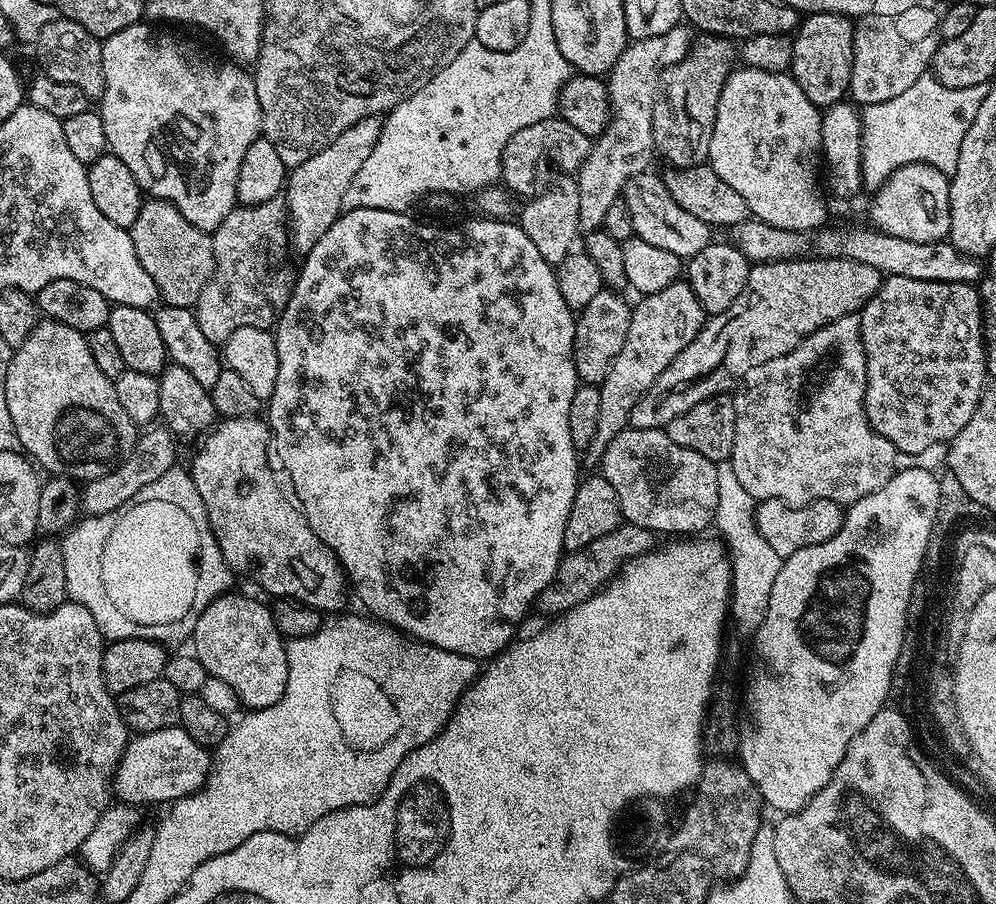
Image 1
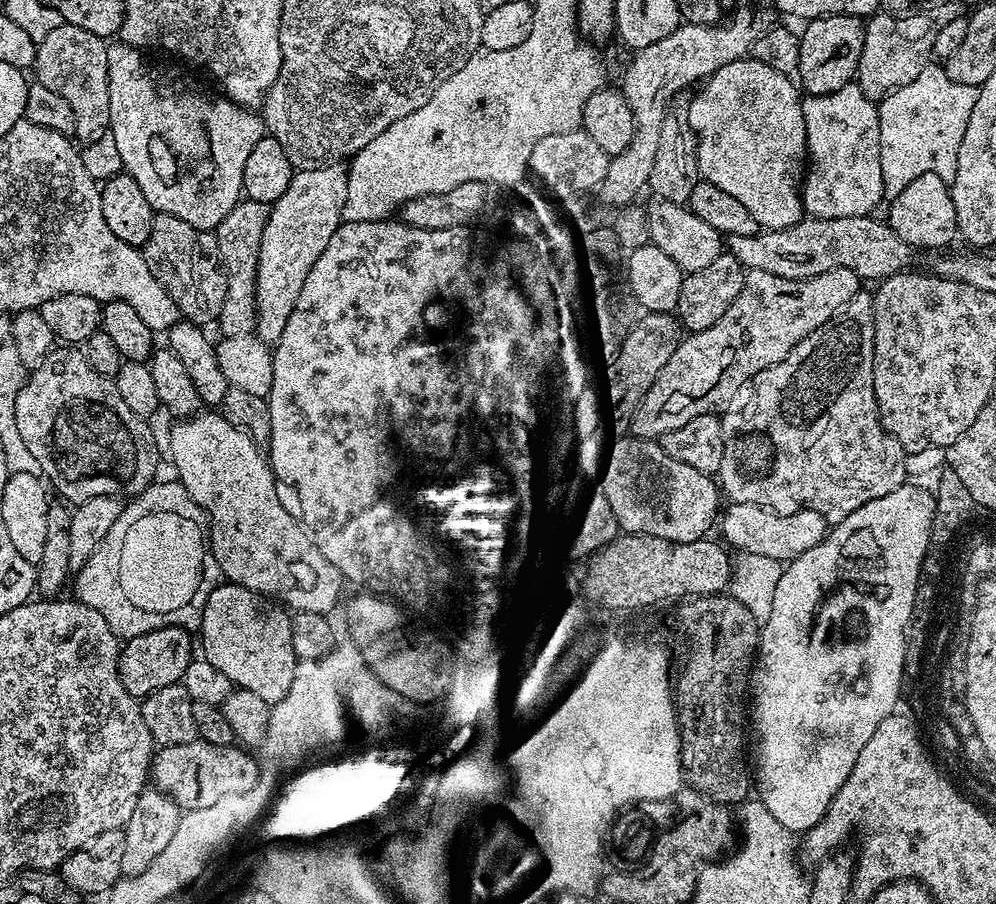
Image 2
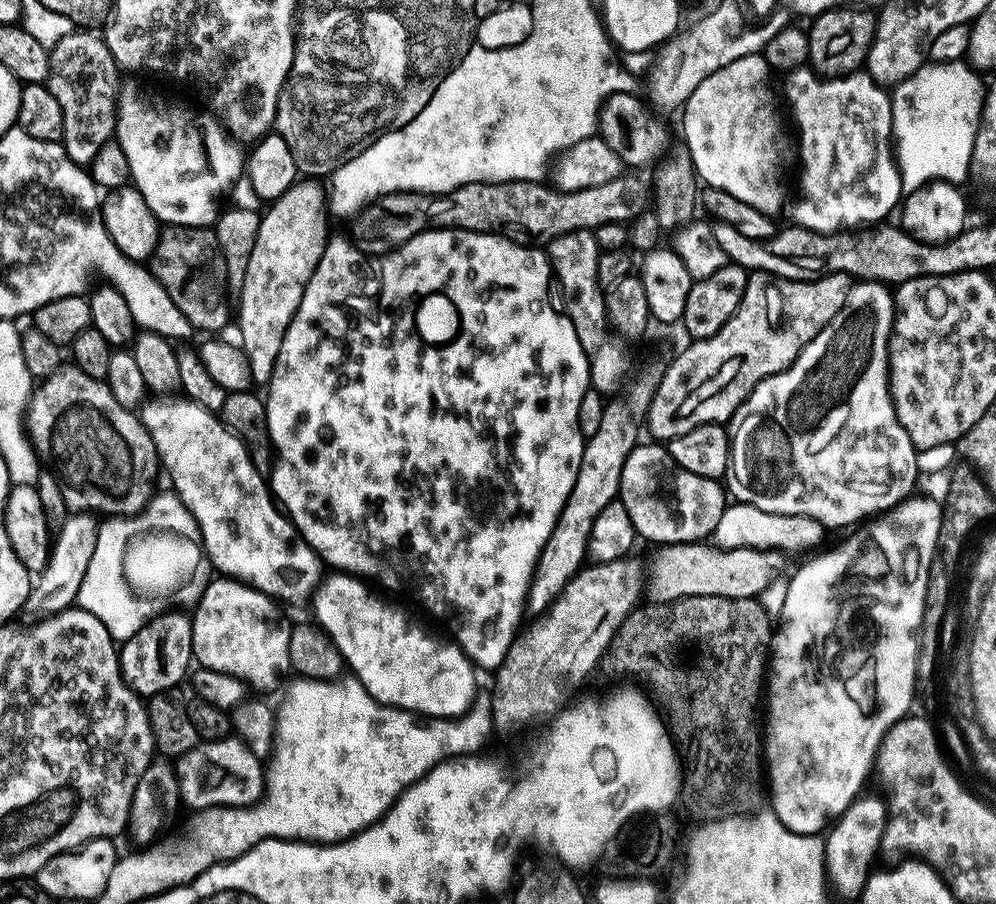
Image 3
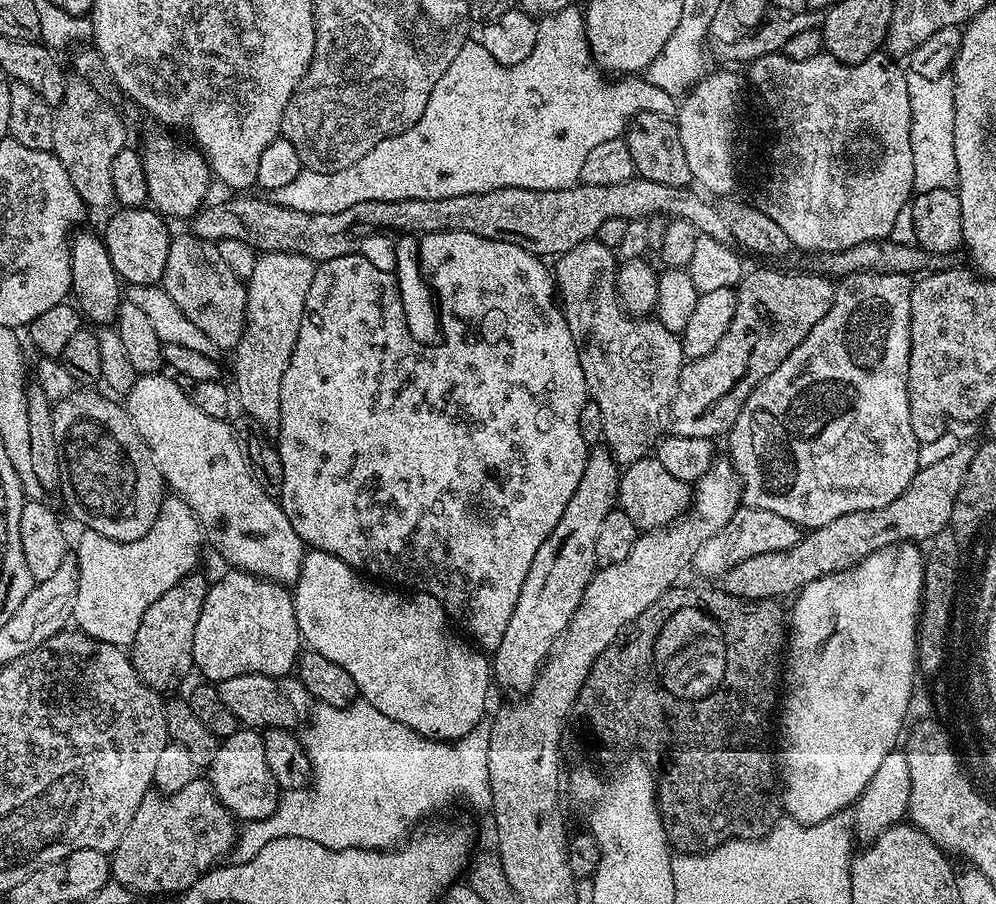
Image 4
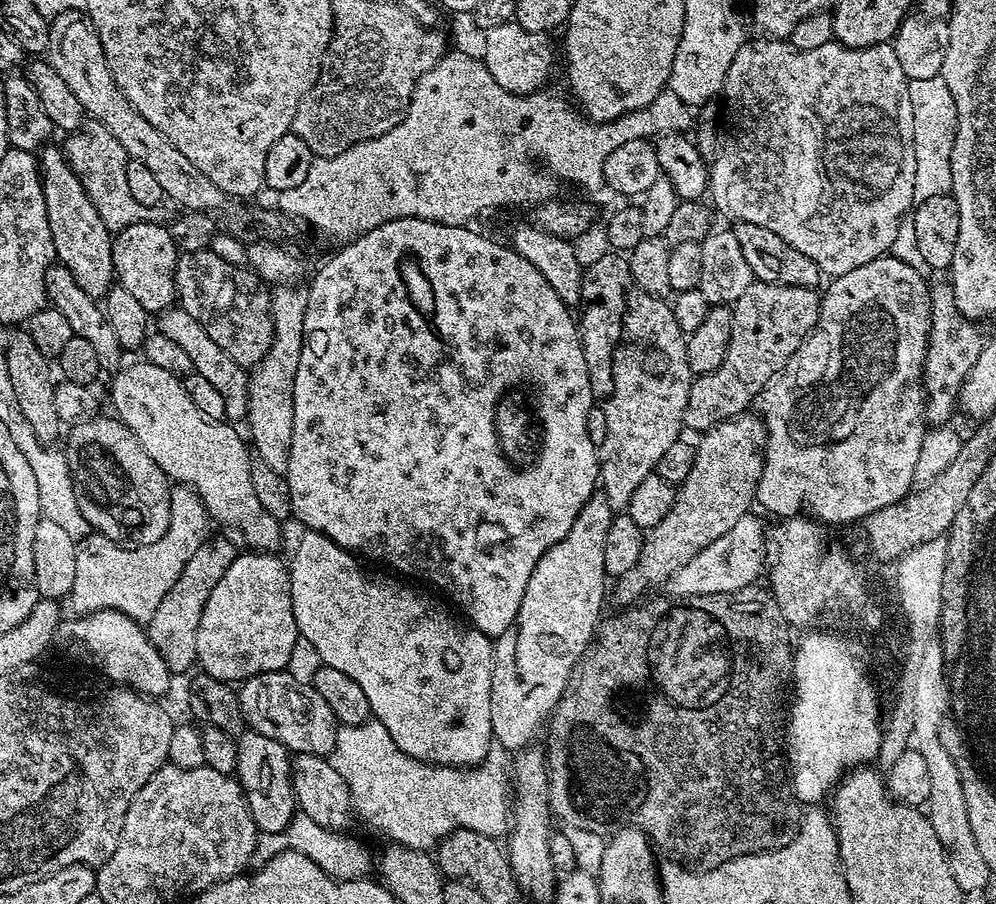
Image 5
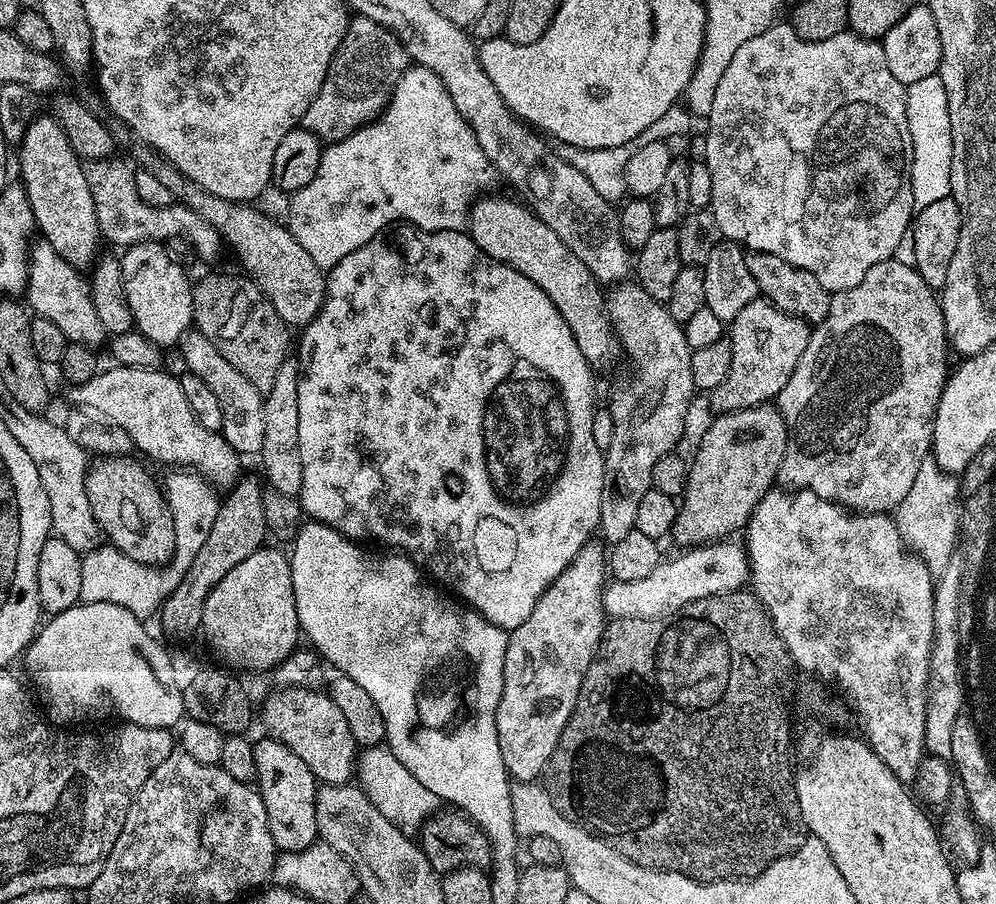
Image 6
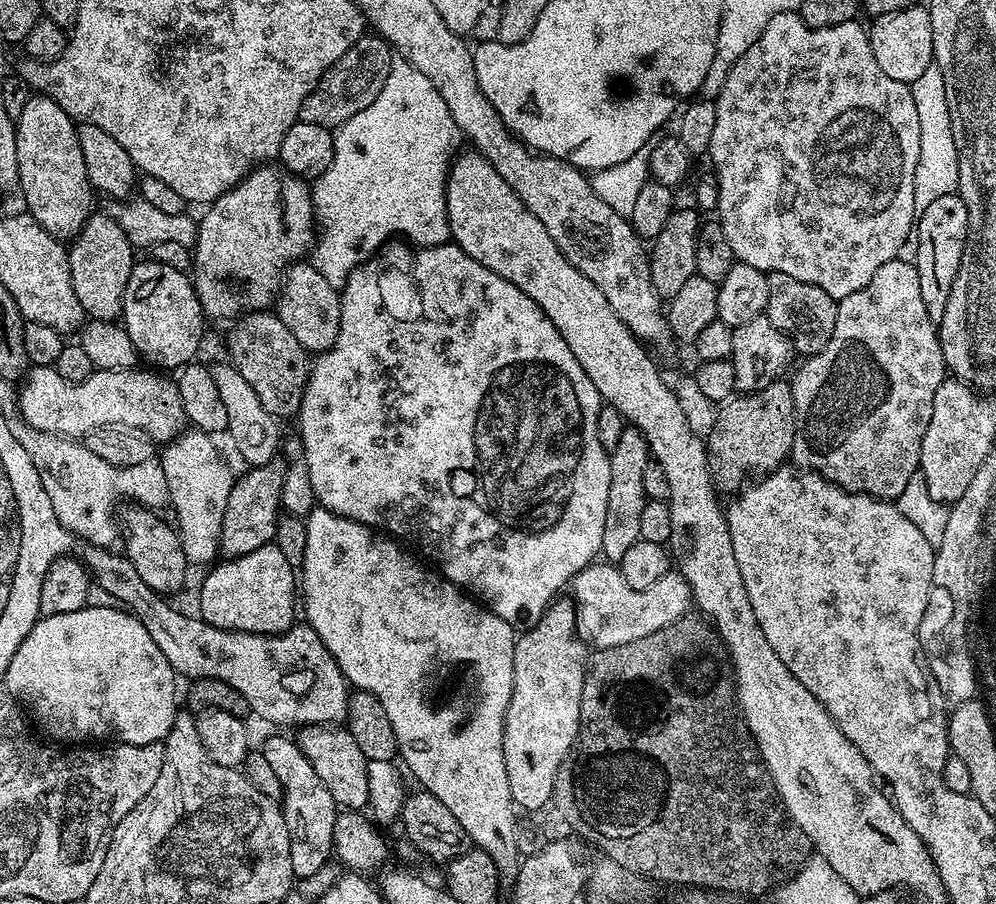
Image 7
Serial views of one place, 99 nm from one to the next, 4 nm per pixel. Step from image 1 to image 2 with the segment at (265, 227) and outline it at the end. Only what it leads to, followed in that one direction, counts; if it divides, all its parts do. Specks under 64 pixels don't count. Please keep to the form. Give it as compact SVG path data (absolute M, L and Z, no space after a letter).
M244 198L222 218L214 230L220 247L220 263L224 265L226 278L226 296L220 310L219 335L237 336L243 332L252 332L256 326L256 263L262 240L262 230L268 221L269 205Z

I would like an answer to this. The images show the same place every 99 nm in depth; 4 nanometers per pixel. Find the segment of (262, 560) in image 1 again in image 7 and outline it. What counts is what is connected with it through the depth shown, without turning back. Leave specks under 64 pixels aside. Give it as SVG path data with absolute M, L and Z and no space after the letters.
M137 366L126 370L93 370L90 378L86 378L86 382L66 382L66 378L62 378L62 374L58 374L55 367L29 367L18 388L20 416L32 428L53 432L55 436L83 438L92 428L103 424L121 424L135 426L136 429L145 432L151 440L167 442L185 431L186 421L182 410L182 398L176 389L175 379L167 380L164 377L167 375L159 371L143 372L142 368Z

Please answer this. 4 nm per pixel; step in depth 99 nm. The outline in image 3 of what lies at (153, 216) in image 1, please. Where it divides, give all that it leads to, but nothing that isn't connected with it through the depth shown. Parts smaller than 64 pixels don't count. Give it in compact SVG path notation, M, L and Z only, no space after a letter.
M181 224L167 225L161 231L156 249L152 252L150 271L158 282L162 282L166 294L170 294L170 298L174 298L174 306L178 306L178 310L182 310L182 314L186 314L193 329L200 331L201 328L202 331L208 332L204 334L223 333L220 331L228 324L228 308L224 305L224 292L226 293L228 288L228 275L224 265L224 255L220 253L218 246L218 238L211 227L191 228Z

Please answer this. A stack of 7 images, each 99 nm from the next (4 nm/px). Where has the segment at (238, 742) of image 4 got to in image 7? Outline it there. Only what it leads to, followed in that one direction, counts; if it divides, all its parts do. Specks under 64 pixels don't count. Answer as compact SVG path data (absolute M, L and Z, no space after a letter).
M272 736L262 745L266 762L270 762L278 782L282 782L282 811L286 830L290 834L290 862L293 877L303 878L316 874L333 859L334 822L338 815L338 806L330 798L330 790L322 786L322 778L310 766L310 758L302 754L295 739L289 736Z

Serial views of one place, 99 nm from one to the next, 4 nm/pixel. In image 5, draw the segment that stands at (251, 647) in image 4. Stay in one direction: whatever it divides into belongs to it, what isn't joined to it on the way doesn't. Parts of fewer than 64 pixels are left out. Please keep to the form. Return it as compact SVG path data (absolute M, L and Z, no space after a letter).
M245 551L237 555L234 562L230 562L230 570L222 574L222 582L214 586L210 598L206 598L206 610L202 610L202 622L198 622L198 646L196 647L196 664L201 668L203 675L213 676L225 682L243 682L252 676L257 676L263 672L283 672L289 667L288 663L292 660L292 655L296 652L296 640L298 633L296 630L296 619L292 609L292 574L287 563L284 564L272 552Z

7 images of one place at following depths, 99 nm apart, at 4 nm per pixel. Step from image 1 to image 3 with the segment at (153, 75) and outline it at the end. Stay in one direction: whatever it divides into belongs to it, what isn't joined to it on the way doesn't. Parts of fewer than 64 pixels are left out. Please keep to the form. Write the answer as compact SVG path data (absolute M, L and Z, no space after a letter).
M121 83L120 91L116 98L116 130L114 133L115 143L122 146L122 154L126 154L126 162L130 162L130 180L137 190L142 194L142 198L146 198L146 206L150 206L152 213L156 215L156 219L161 225L181 224L182 226L190 226L191 228L207 228L215 225L221 211L220 195L235 182L241 179L242 173L246 168L246 152L233 137L227 128L220 123L219 119L211 111L195 112L192 108L183 108L180 104L171 104L168 100L159 100L156 96L151 96L148 92L143 92L136 84Z

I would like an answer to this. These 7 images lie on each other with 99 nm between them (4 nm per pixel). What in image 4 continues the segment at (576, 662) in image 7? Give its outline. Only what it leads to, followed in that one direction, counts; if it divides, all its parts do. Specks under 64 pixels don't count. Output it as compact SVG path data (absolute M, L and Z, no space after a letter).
M596 446L589 451L586 470L582 470L582 482L578 482L574 498L566 502L558 526L554 526L546 542L538 546L538 554L534 554L534 562L530 562L530 571L526 573L526 582L522 582L522 594L518 594L514 614L510 614L510 622L506 622L506 634L502 634L502 642L494 649L490 668L495 683L497 680L502 687L520 692L516 694L527 693L540 675L545 660L568 629L586 586L596 573L598 534L606 514L617 507L620 473L621 469L607 447Z

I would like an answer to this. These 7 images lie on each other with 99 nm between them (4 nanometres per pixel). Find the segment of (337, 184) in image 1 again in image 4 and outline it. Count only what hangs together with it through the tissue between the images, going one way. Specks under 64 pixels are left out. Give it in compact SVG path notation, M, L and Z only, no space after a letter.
M265 252L257 255L254 274L246 278L248 320L244 323L244 337L234 350L234 396L239 407L241 404L265 430L280 427L282 376L296 349L306 294L310 294L310 282L314 282L317 267L317 261L298 252Z

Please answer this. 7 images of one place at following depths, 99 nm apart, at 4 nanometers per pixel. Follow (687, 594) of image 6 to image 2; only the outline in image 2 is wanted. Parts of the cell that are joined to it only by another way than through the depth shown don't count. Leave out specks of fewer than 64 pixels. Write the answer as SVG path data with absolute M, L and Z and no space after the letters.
M734 502L729 506L728 513L726 510L722 516L723 539L745 553L766 555L781 562L796 560L806 554L806 550L814 550L814 546L818 546L818 542L822 542L830 531L829 520L813 508L803 508L797 512L776 512L773 508L763 508L757 504Z

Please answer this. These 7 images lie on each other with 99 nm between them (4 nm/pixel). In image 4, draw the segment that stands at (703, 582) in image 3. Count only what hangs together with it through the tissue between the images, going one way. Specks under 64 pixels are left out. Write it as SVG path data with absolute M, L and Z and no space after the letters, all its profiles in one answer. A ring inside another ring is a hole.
M968 442L932 466L921 468L906 490L894 502L878 506L878 510L858 510L854 514L842 514L826 526L818 526L801 535L794 546L777 552L758 554L738 562L724 573L723 591L731 596L741 596L743 600L776 600L780 596L791 597L823 576L853 568L872 552L882 550L891 544L931 541L932 537L945 531L952 523L952 511L962 490L964 479L972 466L972 459L978 454ZM724 583L724 584L723 584Z

